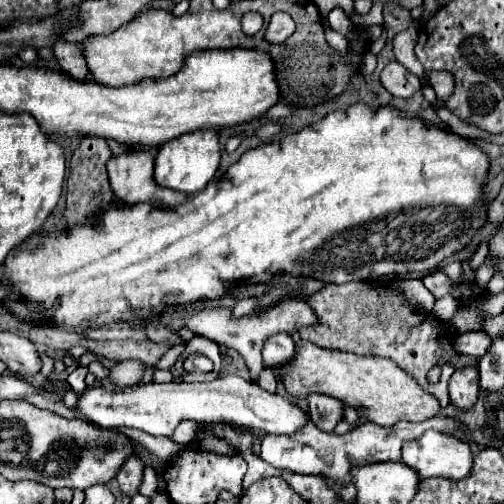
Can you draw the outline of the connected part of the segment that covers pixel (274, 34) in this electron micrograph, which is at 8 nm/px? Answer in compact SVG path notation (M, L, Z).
M277 12L272 15L264 37L270 43L284 43L294 33L295 28L296 24L287 13Z

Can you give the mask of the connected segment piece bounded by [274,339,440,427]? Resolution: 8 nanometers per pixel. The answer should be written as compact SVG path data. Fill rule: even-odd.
M304 339L296 343L294 359L288 361L288 365L274 369L274 375L278 375L284 389L294 399L306 399L310 393L330 395L354 409L360 409L366 421L380 427L392 427L398 421L426 421L440 411L438 401L430 393L424 393L424 389L420 389L416 381L412 381L412 377L408 377L408 373L404 373L394 361L328 351Z

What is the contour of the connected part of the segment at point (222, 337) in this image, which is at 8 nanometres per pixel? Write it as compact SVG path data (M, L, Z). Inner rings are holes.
M284 299L282 303L274 305L272 309L258 313L258 315L246 315L240 319L232 319L230 309L196 309L192 313L186 315L186 327L190 327L192 333L196 335L204 335L220 345L232 347L236 349L250 371L250 381L256 383L258 375L264 371L264 363L262 363L262 345L264 345L264 337L270 337L272 333L294 333L298 331L302 325L310 325L316 323L316 315L312 313L310 305L304 299Z

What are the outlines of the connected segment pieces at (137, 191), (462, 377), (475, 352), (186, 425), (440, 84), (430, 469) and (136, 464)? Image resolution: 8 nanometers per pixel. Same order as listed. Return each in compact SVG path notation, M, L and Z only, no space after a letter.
M128 151L124 155L118 157L110 157L110 161L106 163L108 169L108 177L110 177L110 185L114 189L114 197L118 197L122 203L148 203L152 207L178 207L180 203L186 201L184 193L166 189L156 185L154 181L154 157L150 151Z
M464 367L456 369L456 373L450 377L448 383L450 389L450 403L456 409L470 409L478 401L478 369L476 367Z
M466 331L466 333L458 335L454 345L456 345L456 349L460 349L462 355L482 357L490 349L492 337L488 337L488 333L480 333L480 331Z
M180 421L180 425L176 427L174 435L172 435L172 441L176 441L180 447L184 447L184 443L192 443L194 437L196 437L196 429L200 425L194 423L194 421Z
M445 70L426 71L425 79L434 89L436 96L440 100L446 100L453 92L455 80L454 76Z
M430 429L428 433L422 433L418 439L406 441L402 445L402 463L408 465L410 469L414 469L420 481L426 477L436 477L436 475L462 479L472 469L472 451L464 441L450 437L450 435L444 435L436 429Z
M130 457L122 467L120 467L120 471L116 473L116 479L118 479L118 483L120 483L120 491L124 493L124 495L134 495L134 493L138 493L138 485L140 485L140 481L142 481L142 469L144 469L144 465L142 465L142 461L138 459L138 457Z

